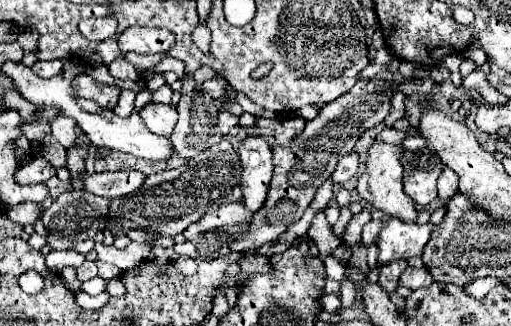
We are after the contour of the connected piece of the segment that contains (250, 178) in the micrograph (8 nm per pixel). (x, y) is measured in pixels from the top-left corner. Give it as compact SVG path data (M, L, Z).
M254 135L240 141L238 153L242 163L242 197L244 205L254 213L262 207L274 169L274 153L270 153L268 137Z

